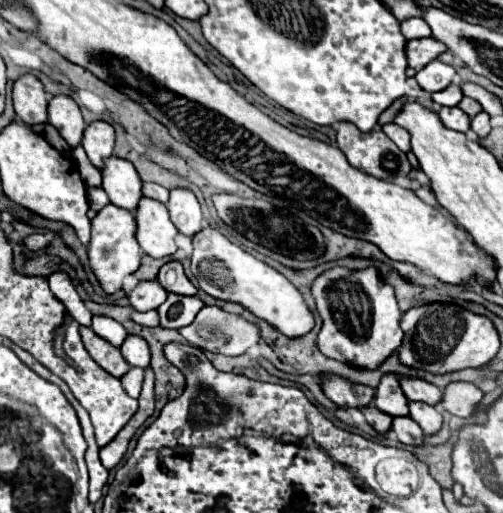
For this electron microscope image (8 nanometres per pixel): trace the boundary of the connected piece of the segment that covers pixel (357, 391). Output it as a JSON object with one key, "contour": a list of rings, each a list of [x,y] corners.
{"contour":[[[322,378],[322,388],[338,408],[366,408],[374,400],[372,388],[354,386],[344,378]]]}

